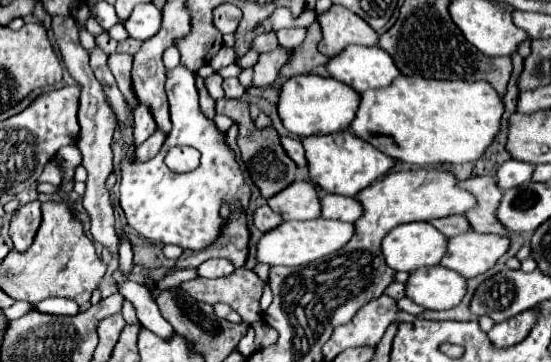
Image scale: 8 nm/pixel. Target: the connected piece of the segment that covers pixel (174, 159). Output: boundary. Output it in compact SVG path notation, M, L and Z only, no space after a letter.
M188 146L174 147L169 150L164 162L172 171L186 173L198 167L200 153L196 149Z

